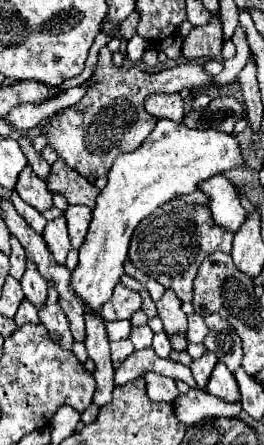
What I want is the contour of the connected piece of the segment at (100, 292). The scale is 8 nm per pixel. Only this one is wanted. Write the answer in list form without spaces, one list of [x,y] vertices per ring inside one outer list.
[[[157,120],[153,134],[139,150],[121,154],[107,174],[107,186],[97,196],[89,232],[79,248],[79,262],[71,272],[69,286],[75,296],[83,300],[87,310],[99,312],[113,296],[113,288],[123,276],[131,234],[145,216],[175,196],[191,194],[199,182],[235,168],[241,162],[239,144],[231,134],[217,130],[189,130],[173,120]]]

